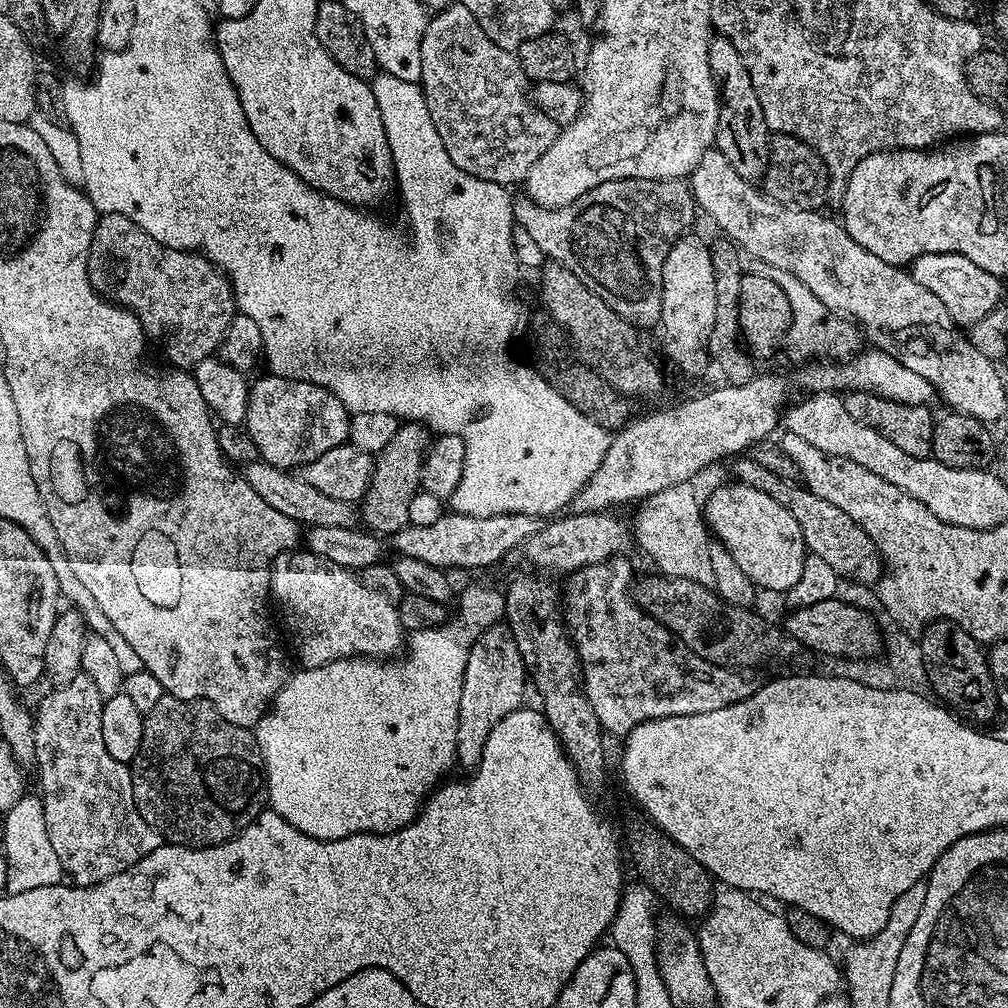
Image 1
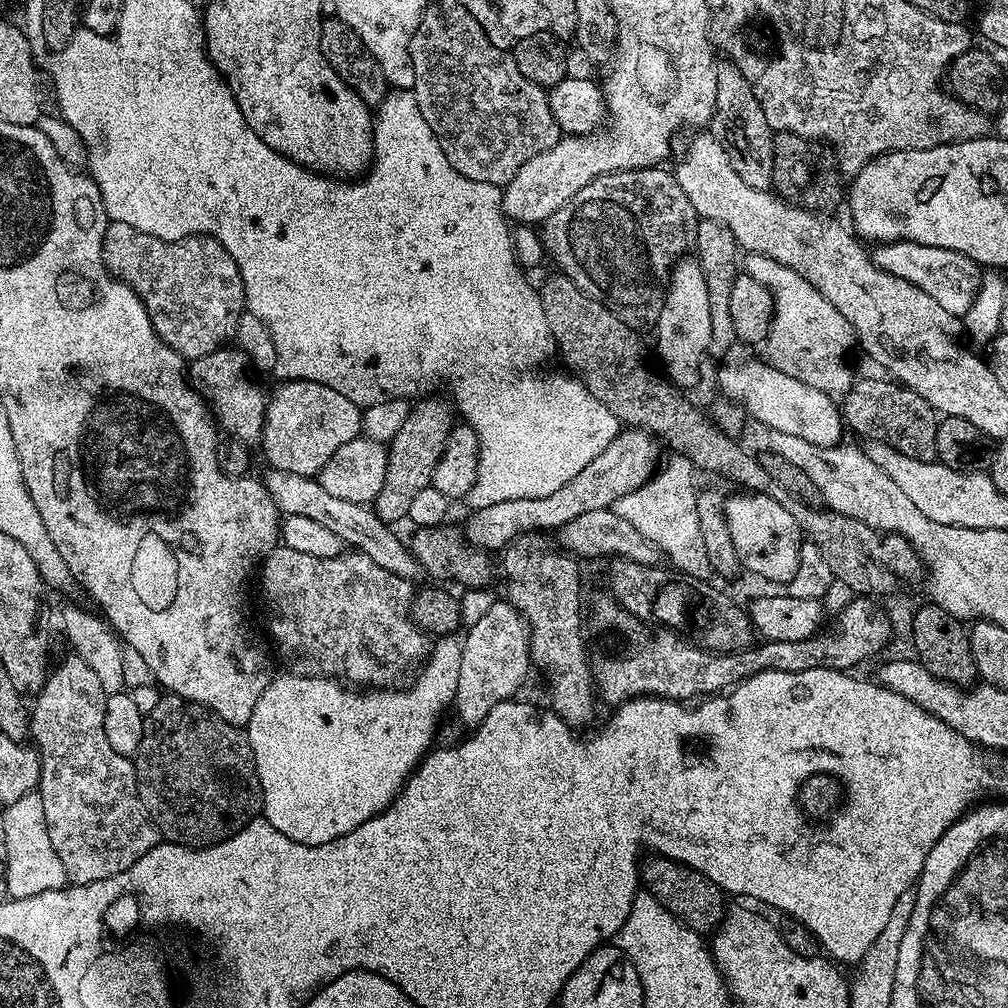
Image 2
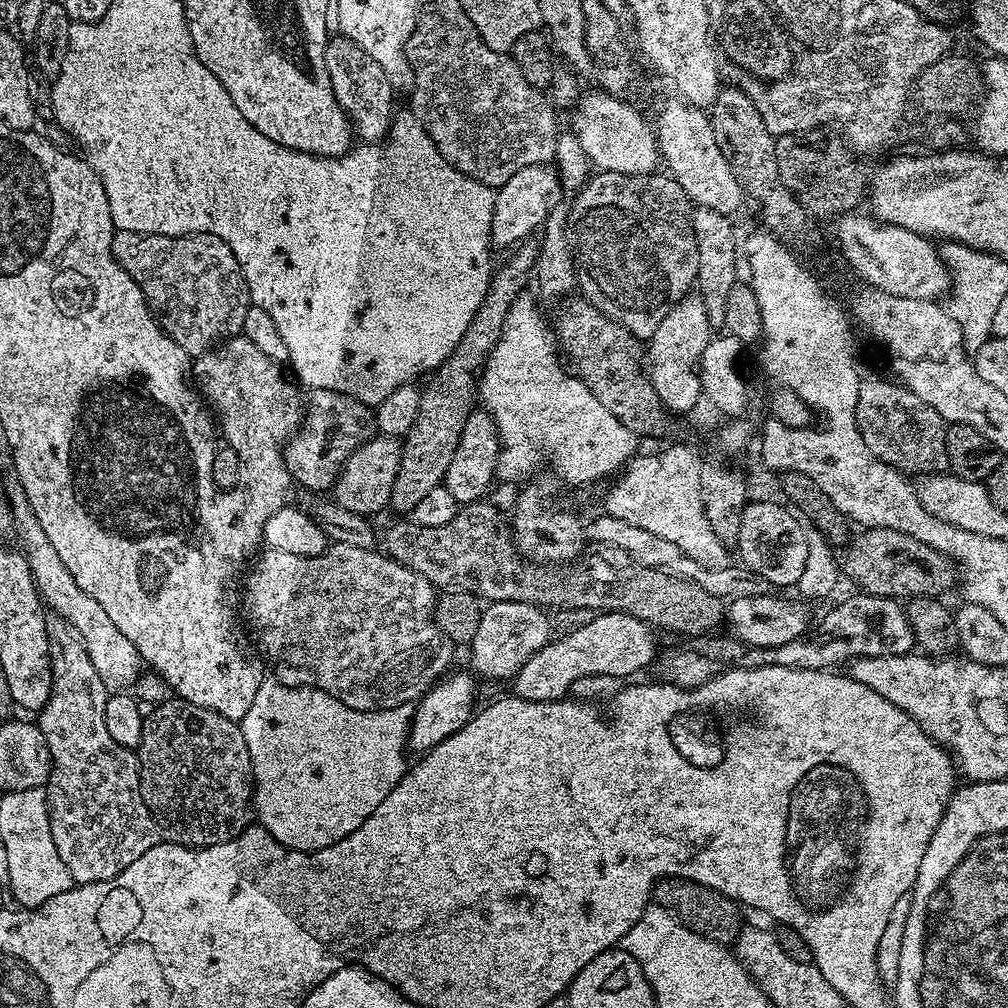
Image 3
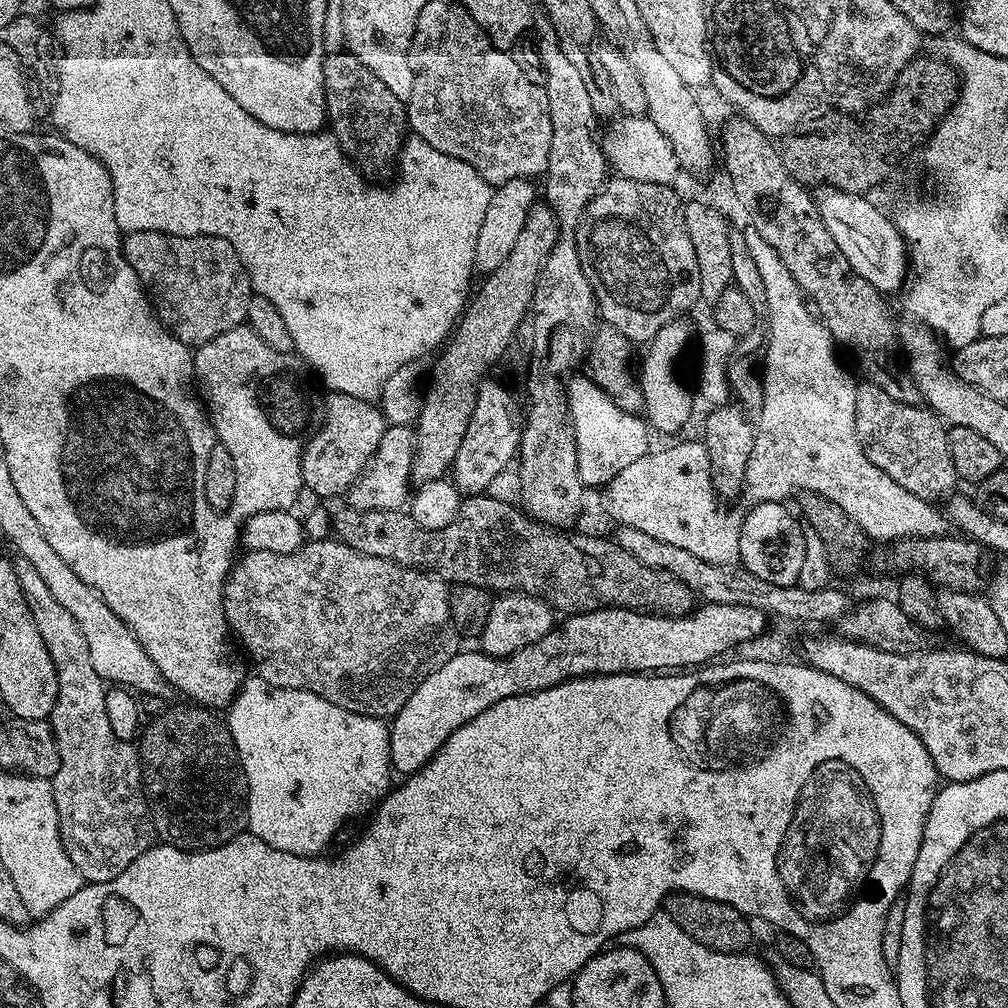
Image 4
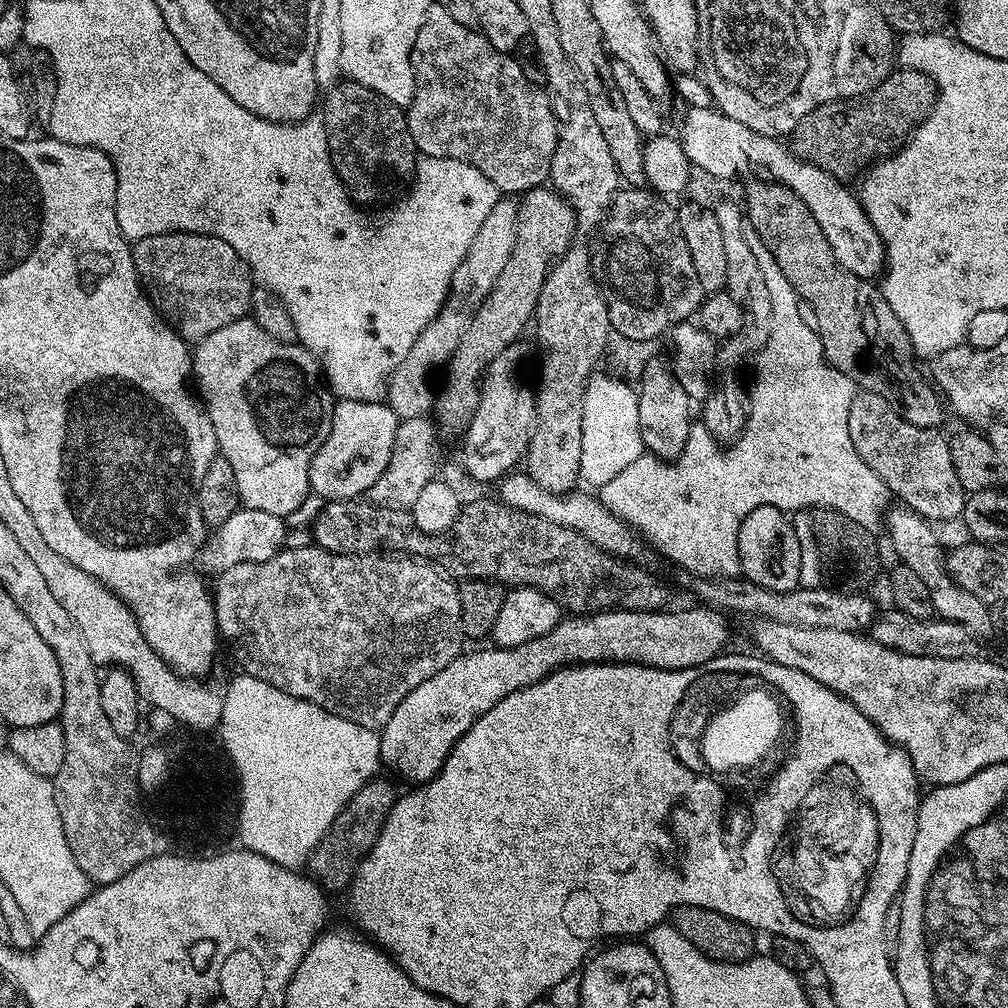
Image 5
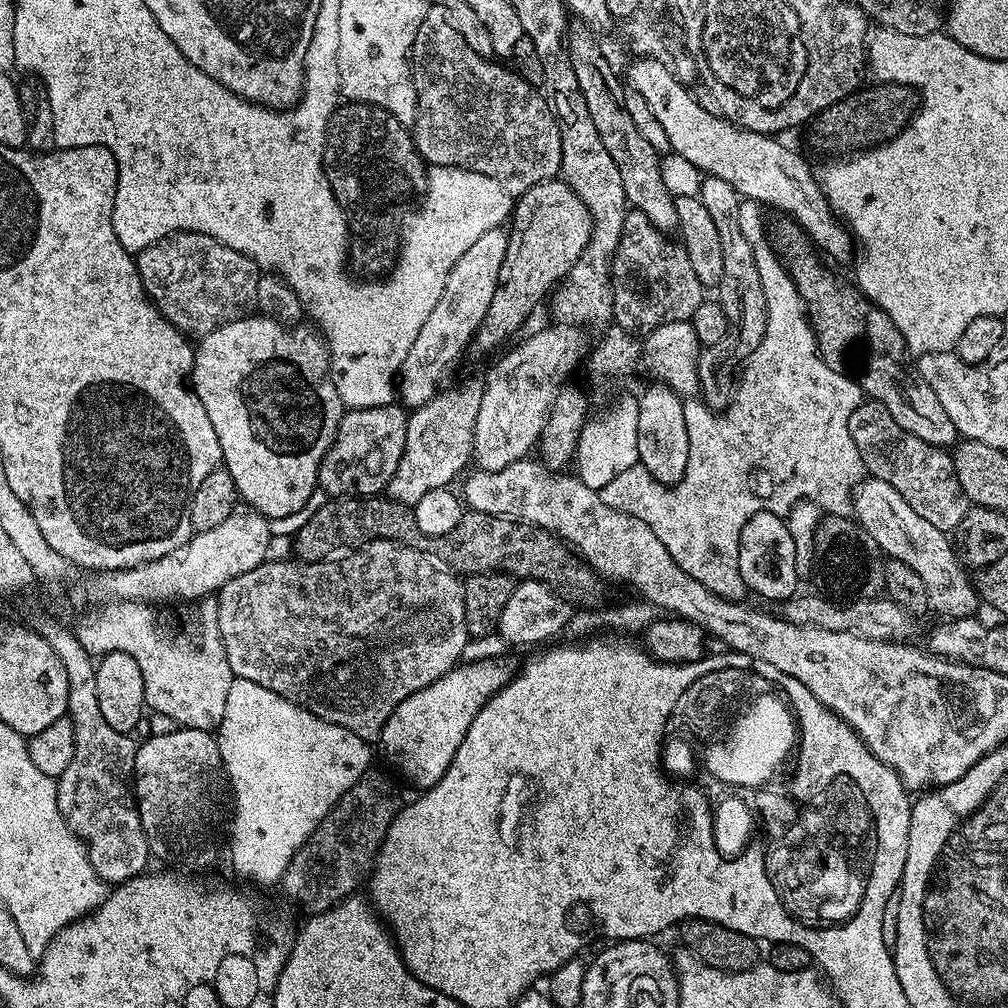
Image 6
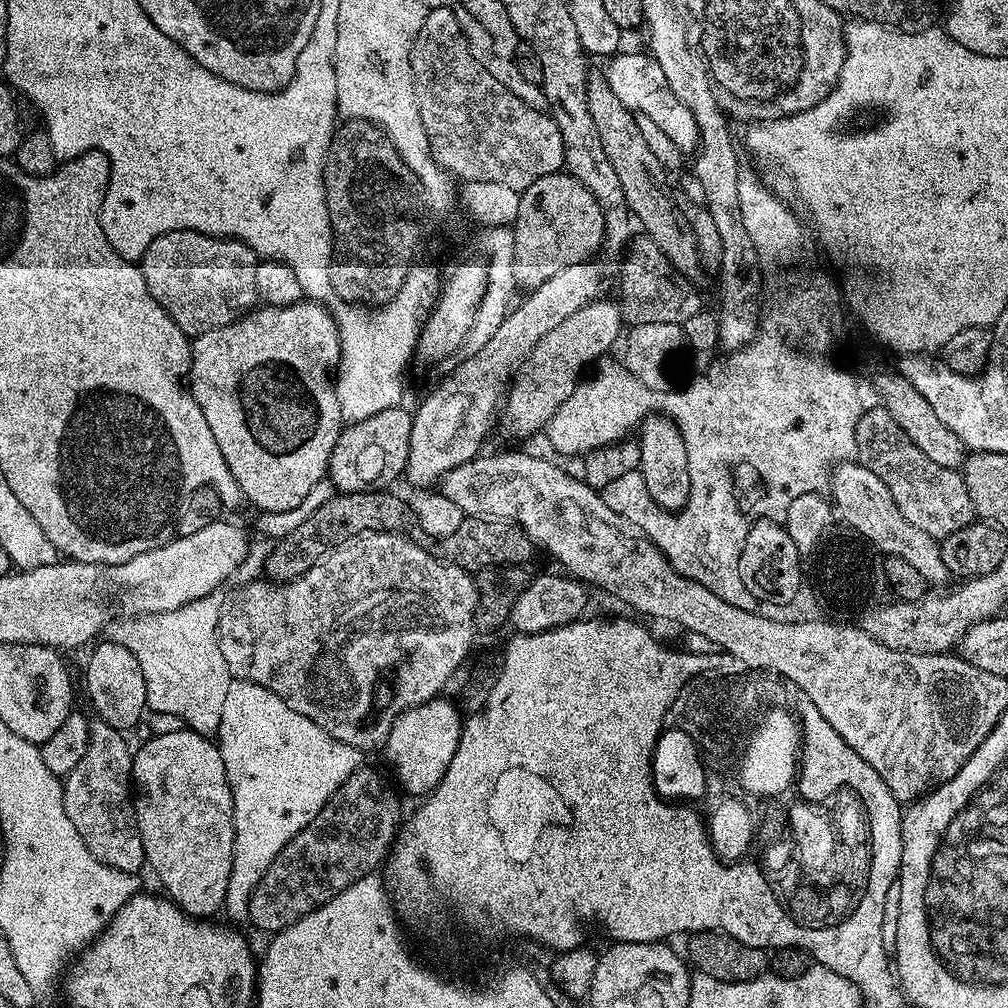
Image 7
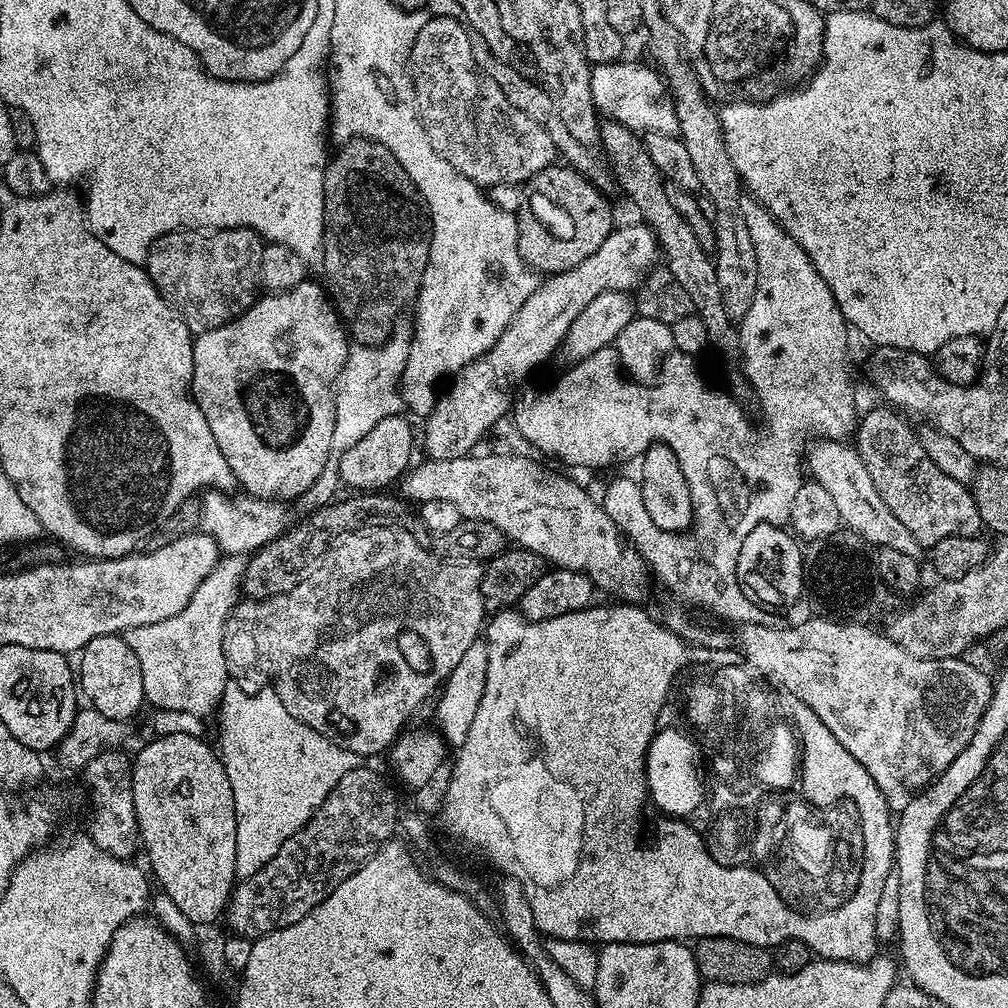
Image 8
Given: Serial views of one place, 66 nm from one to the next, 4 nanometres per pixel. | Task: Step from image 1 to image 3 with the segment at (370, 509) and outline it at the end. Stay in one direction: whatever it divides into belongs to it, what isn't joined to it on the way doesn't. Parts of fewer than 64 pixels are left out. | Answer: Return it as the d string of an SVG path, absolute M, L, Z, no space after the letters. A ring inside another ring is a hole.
M521 243L513 252L516 253L501 268L499 265L495 269L492 285L488 287L486 298L476 311L476 316L470 322L466 334L462 334L462 338L458 342L458 346L454 346L450 358L446 358L446 362L439 364L435 372L431 373L429 380L432 381L429 382L428 389L425 387L421 391L418 418L414 418L414 426L410 426L410 430L402 438L398 478L394 478L394 490L390 492L388 499L391 511L400 512L396 514L411 514L419 499L429 490L443 485L446 470L450 470L450 458L454 458L454 450L458 450L458 438L462 438L462 426L466 426L466 418L470 418L470 414L474 411L474 401L478 396L478 377L487 365L488 353L492 352L496 343L500 341L500 331L504 329L510 306L515 302L517 296L525 291L524 283L527 280L529 283L530 273L536 266L538 248L535 243Z

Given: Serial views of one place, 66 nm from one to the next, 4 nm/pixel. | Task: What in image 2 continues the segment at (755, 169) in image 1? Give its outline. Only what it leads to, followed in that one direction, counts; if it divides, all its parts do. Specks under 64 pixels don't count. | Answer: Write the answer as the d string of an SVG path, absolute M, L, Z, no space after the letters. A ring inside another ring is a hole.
M721 59L716 66L718 90L716 91L716 109L710 121L710 132L716 141L726 150L730 166L734 166L738 178L746 186L765 190L772 188L774 174L773 130L767 125L766 117L758 104L750 82L743 77L742 70L730 61Z

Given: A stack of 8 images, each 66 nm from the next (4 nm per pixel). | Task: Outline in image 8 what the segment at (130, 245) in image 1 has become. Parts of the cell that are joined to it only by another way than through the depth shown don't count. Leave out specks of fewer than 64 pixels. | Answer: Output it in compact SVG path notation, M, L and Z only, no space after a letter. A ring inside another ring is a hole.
M249 228L181 230L158 238L148 248L146 271L164 301L176 310L194 334L226 326L247 311L258 299L260 255L264 249L260 235Z

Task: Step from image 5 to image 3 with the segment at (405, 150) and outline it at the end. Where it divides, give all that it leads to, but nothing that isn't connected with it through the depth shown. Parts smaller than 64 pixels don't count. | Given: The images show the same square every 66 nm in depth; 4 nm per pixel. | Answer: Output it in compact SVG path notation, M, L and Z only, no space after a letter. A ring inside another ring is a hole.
M343 34L333 35L329 39L324 51L324 61L326 74L330 74L334 98L352 121L353 133L364 142L383 141L388 131L392 129L392 118L398 105L396 105L397 93L392 87L390 78L386 78L382 66L378 66L378 62L374 62L374 58L366 54L366 50L359 48L352 39Z

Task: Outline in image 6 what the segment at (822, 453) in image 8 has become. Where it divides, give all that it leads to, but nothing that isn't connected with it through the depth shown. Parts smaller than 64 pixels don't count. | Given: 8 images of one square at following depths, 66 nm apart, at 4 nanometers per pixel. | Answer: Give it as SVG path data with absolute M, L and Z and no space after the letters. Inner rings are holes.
M875 478L861 480L854 489L852 512L855 521L869 532L870 537L874 538L885 557L906 562L906 566L910 566L910 570L914 570L914 574L918 574L918 578L922 578L922 582L926 585L928 607L933 613L935 611L941 612L941 617L944 618L977 615L976 607L981 607L982 601L977 593L975 583L970 579L970 576L964 573L964 570L966 571L965 565L958 559L957 549L954 547L949 533L938 530L938 526L926 522L926 518L914 514L910 502L906 502L906 498L902 498L902 494L898 494L898 490L894 490L894 486L890 486L890 482L882 482Z

